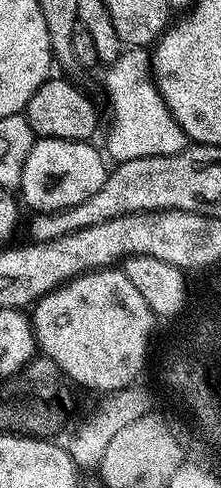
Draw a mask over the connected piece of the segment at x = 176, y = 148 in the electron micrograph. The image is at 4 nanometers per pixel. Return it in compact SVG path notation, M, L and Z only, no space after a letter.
M126 47L104 71L105 96L109 99L109 133L103 148L110 161L122 164L131 158L170 156L185 149L187 137L155 86L151 56L146 49Z

